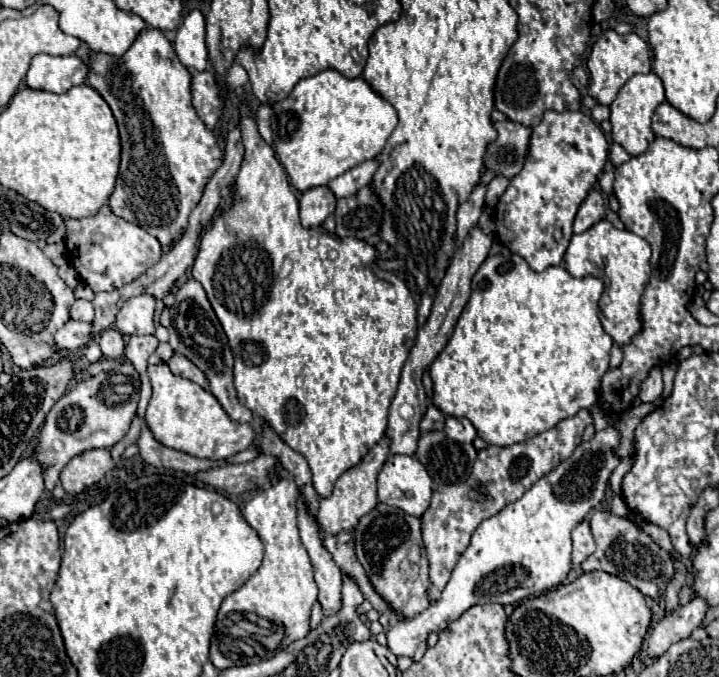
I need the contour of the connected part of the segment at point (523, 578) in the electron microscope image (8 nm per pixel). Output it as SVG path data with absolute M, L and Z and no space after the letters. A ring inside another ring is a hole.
M613 426L595 432L593 440L581 442L571 458L567 458L549 474L545 474L539 482L535 482L517 502L507 504L501 512L497 512L497 516L483 520L473 532L469 548L461 554L461 560L457 562L451 580L443 590L441 600L437 600L435 606L431 604L425 612L413 618L397 618L393 626L387 630L387 648L395 656L413 658L413 652L417 650L421 640L425 640L431 632L445 630L449 622L457 620L465 610L469 610L475 604L503 604L503 606L517 604L529 596L537 596L545 590L557 588L571 570L571 530L581 520L585 520L587 514L595 506L599 506L599 502L605 498L609 476L619 464L619 458L615 456L617 444L619 444L619 432Z

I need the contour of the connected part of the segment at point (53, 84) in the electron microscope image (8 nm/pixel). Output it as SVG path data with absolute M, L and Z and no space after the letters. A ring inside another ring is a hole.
M37 54L27 70L25 84L33 90L47 92L67 92L73 86L79 86L87 80L87 64L75 54L71 56L49 56Z

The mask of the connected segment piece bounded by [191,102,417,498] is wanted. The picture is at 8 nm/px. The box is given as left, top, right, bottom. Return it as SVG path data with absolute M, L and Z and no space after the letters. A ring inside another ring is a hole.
M247 102L239 104L239 128L241 128L241 140L245 146L245 156L241 170L235 178L235 198L229 208L221 210L217 218L211 222L211 228L207 228L199 238L199 252L195 256L191 274L193 278L205 288L207 298L229 338L231 352L235 356L235 390L241 404L245 404L253 414L261 416L269 422L269 426L281 436L285 444L289 444L293 450L303 454L309 462L309 468L313 472L313 488L321 498L331 496L335 480L349 468L357 466L361 458L369 452L373 444L377 444L385 436L385 416L389 414L389 404L393 400L393 392L397 392L401 368L409 356L411 346L415 344L417 336L417 302L407 288L407 282L391 272L385 272L377 266L379 252L359 238L338 238L323 228L303 228L299 220L299 202L297 196L289 184L289 176L285 168L275 158L273 148L261 138L257 132L257 122L251 114L251 106ZM291 260L291 272L287 276L281 276L283 262Z

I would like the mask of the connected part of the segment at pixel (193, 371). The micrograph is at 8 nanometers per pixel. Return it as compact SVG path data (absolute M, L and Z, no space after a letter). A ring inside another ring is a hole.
M173 354L173 356L167 360L167 364L169 364L169 368L171 368L173 374L183 376L183 378L187 378L187 380L191 380L191 382L203 386L205 390L209 390L209 382L207 382L205 374L203 374L193 362L189 362L183 354Z

